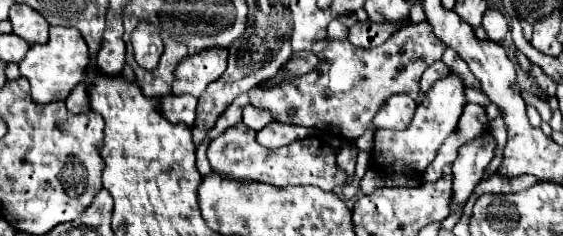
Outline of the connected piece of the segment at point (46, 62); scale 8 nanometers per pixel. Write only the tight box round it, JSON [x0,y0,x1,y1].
[19,27,89,103]

